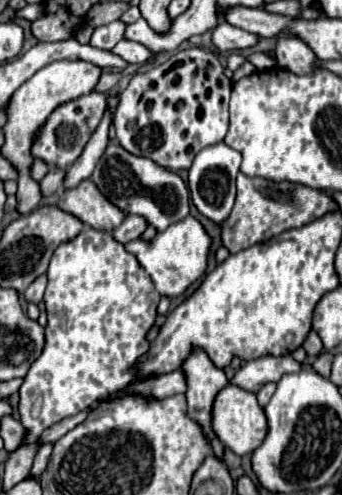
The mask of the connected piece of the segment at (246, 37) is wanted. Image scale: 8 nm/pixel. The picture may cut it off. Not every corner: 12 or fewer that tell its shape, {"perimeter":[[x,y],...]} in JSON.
{"perimeter":[[225,21],[213,29],[219,51],[255,47],[259,37]]}

